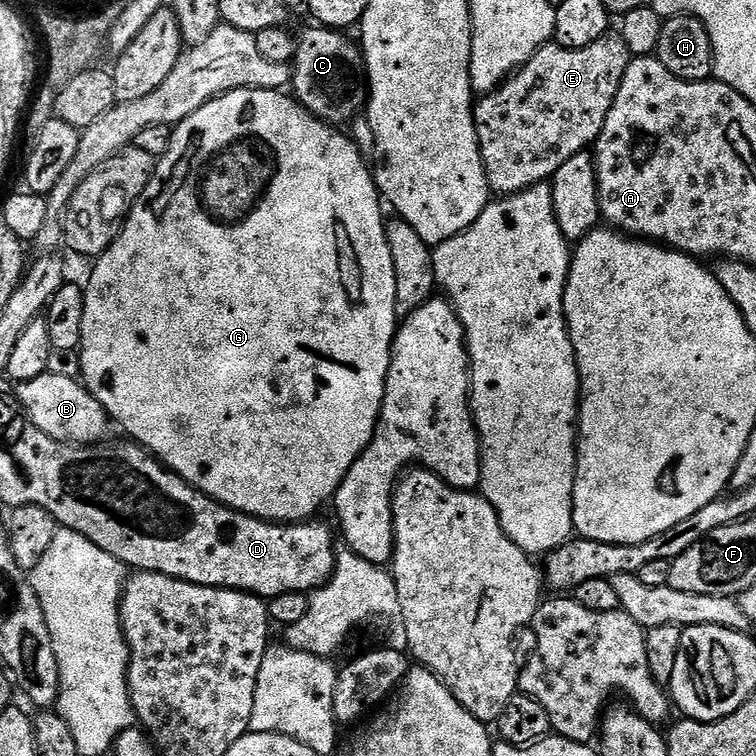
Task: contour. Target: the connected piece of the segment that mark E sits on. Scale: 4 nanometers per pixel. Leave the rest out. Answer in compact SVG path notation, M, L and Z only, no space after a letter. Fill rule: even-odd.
M606 34L585 48L564 48L549 42L516 69L496 91L481 95L475 101L474 111L489 189L506 197L535 184L551 181L556 171L570 162L574 154L591 149L602 134L610 106L614 106L618 86L622 86L622 78L633 58L619 34Z

